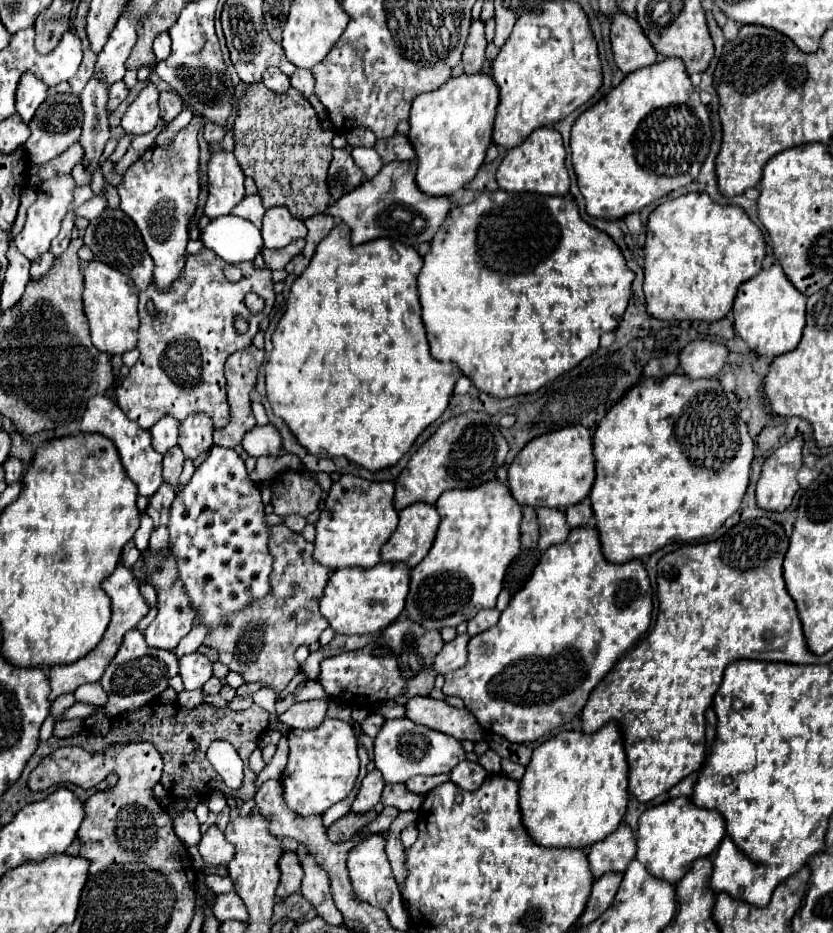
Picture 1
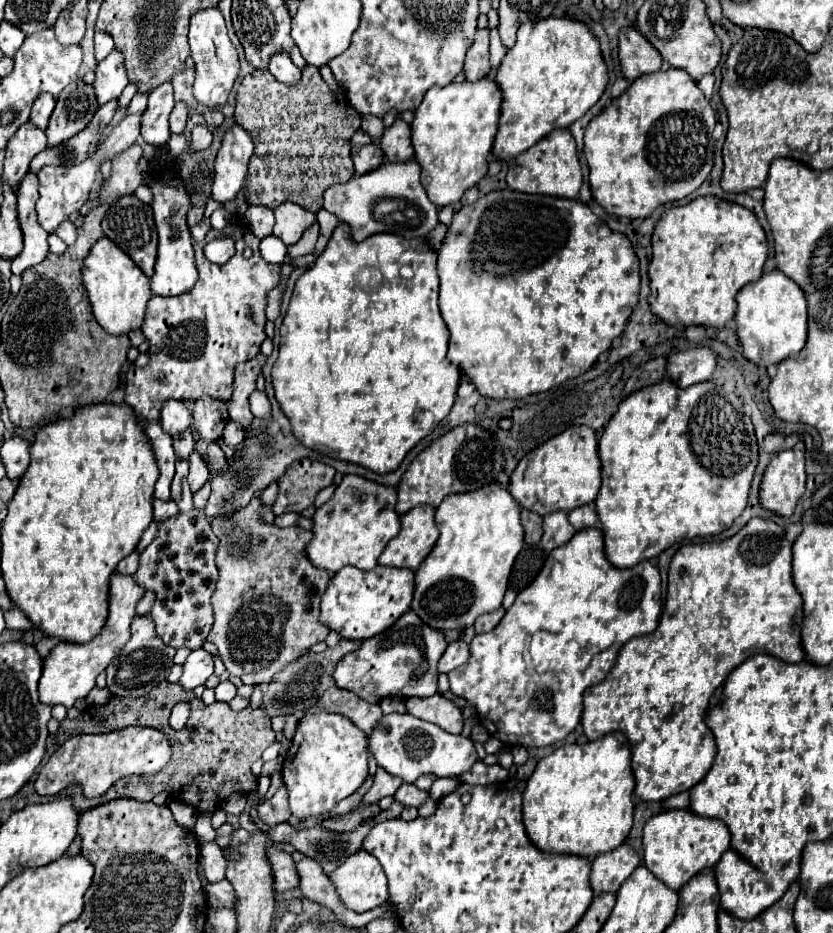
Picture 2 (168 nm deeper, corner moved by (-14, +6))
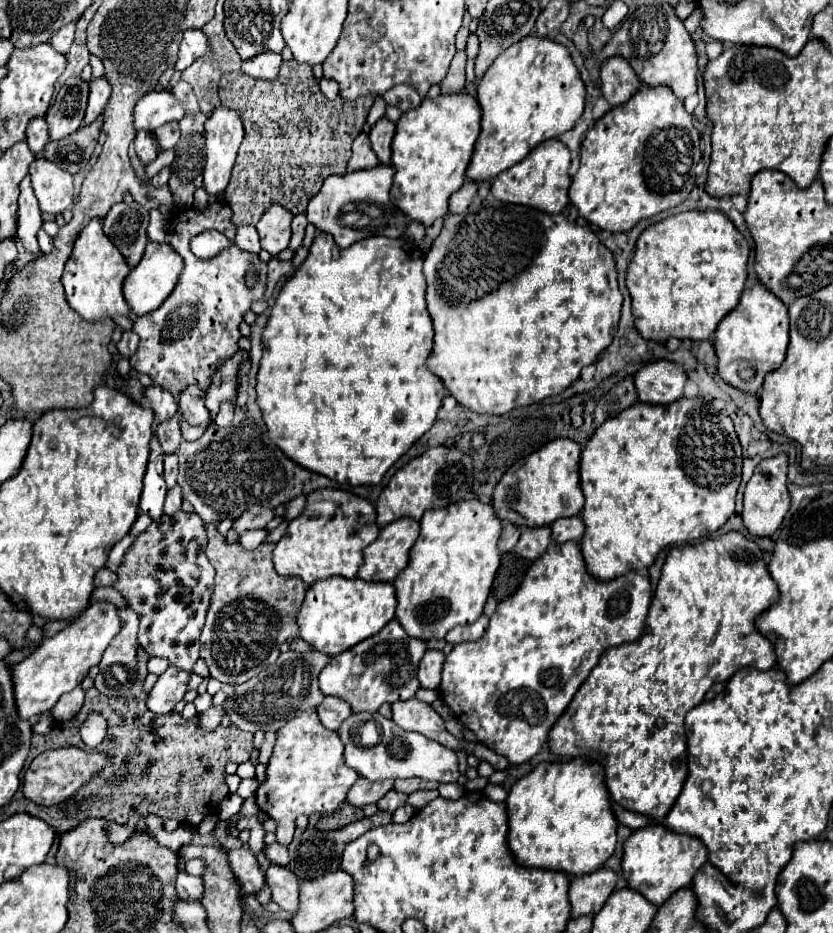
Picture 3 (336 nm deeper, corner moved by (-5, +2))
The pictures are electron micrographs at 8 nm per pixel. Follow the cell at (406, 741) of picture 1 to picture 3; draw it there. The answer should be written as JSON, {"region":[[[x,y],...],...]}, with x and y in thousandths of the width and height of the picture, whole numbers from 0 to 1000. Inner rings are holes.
{"region":[[[424,765],[414,776],[407,780],[407,789],[414,797],[414,819],[424,825],[429,825],[433,832],[441,836],[462,836],[462,834],[510,834],[510,836],[522,836],[522,838],[549,838],[551,834],[551,823],[549,823],[549,808],[532,797],[515,793],[508,787],[501,785],[486,785],[481,782],[472,772],[460,770],[457,765]],[[441,772],[453,774],[457,782],[457,795],[445,802],[433,802],[424,795],[424,785],[438,776]]]}

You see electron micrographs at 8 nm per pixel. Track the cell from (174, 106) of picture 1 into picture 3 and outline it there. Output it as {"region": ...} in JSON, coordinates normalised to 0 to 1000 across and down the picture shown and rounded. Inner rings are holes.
{"region":[[[200,131],[196,135],[191,135],[186,139],[186,148],[188,148],[188,154],[196,159],[196,161],[208,161],[210,154],[215,152],[215,131]]]}

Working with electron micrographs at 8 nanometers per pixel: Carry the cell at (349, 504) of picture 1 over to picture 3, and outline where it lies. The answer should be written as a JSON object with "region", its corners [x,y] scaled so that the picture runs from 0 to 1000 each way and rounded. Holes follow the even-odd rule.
{"region":[[[388,523],[369,532],[366,549],[347,559],[345,572],[328,592],[330,609],[337,617],[359,617],[376,626],[393,617],[426,620],[436,605],[436,589],[455,574],[450,544],[417,525]]]}

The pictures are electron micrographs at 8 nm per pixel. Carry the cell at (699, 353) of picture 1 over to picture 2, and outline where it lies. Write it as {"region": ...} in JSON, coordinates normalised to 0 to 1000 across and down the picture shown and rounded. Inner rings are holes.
{"region":[[[831,373],[800,384],[800,403],[816,416],[852,407],[860,382],[852,373]]]}

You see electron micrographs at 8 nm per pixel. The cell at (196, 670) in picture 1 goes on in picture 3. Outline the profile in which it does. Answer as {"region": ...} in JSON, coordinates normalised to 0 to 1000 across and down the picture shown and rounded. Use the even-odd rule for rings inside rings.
{"region":[[[203,714],[191,725],[184,740],[179,742],[179,750],[176,750],[179,761],[184,761],[186,765],[205,763],[210,759],[210,755],[215,750],[220,750],[222,742],[227,740],[227,727],[229,727],[229,720]]]}

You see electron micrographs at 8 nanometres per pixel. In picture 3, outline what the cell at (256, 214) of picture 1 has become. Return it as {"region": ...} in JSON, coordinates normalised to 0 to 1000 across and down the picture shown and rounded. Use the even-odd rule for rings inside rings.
{"region":[[[294,240],[294,242],[287,242],[285,247],[285,255],[282,255],[282,262],[297,270],[311,270],[313,268],[313,262],[311,262],[311,251],[309,251],[309,244],[301,242],[301,240]]]}

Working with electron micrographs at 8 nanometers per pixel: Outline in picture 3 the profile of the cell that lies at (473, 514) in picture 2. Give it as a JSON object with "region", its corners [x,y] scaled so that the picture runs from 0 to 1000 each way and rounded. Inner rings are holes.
{"region":[[[573,534],[510,549],[493,600],[477,622],[472,622],[477,637],[474,662],[491,682],[505,686],[532,684],[541,673],[568,669],[580,658],[601,602],[597,587],[601,568],[604,564],[592,542]]]}

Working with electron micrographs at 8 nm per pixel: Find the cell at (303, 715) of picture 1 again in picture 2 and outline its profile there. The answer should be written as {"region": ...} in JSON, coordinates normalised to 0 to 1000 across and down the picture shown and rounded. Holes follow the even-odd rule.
{"region":[[[403,735],[391,740],[387,744],[387,748],[372,759],[372,763],[379,763],[382,759],[391,759],[394,763],[403,763],[403,765],[411,765],[411,767],[425,772],[425,776],[432,782],[437,782],[439,787],[447,785],[449,776],[459,767],[459,761],[456,761],[454,755],[442,755],[439,750],[435,750],[425,742],[411,740],[411,737],[403,737]]]}

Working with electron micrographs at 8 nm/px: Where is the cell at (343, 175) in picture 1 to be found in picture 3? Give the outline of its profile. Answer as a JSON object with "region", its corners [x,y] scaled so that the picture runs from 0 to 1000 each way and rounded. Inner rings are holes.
{"region":[[[433,141],[426,152],[424,152],[424,167],[417,176],[417,184],[426,184],[426,182],[441,182],[441,180],[448,180],[453,178],[455,171],[443,154],[443,148],[441,148],[441,141]]]}

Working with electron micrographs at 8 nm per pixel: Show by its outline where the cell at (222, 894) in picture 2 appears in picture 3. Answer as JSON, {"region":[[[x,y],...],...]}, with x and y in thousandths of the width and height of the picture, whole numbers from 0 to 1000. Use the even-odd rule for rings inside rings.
{"region":[[[217,935],[212,939],[212,960],[217,965],[239,967],[244,962],[244,956],[246,956],[246,950],[239,939],[229,939],[224,935]]]}

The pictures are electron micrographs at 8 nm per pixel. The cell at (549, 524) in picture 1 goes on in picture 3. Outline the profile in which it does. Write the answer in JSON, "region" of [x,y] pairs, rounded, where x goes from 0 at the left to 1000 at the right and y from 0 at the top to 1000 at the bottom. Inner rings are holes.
{"region":[[[645,564],[645,566],[628,566],[625,579],[621,581],[618,592],[633,600],[645,600],[661,581],[661,566]]]}

